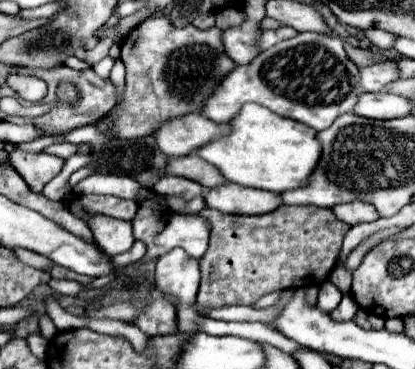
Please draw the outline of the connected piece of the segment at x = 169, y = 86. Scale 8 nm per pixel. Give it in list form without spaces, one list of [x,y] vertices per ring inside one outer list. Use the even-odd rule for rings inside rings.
[[[164,16],[148,20],[154,22],[142,22],[136,26],[120,46],[120,58],[126,66],[124,102],[110,112],[114,122],[108,122],[106,126],[106,132],[116,138],[148,136],[172,118],[192,112],[200,114],[204,102],[214,94],[224,76],[236,68],[236,62],[232,62],[224,50],[220,28],[212,26],[208,30],[200,30],[192,24],[176,28]]]

